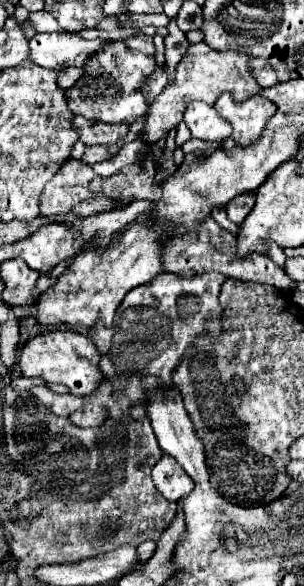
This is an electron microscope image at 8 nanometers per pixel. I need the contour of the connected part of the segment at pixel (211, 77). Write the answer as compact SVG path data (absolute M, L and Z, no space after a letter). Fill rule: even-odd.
M205 42L191 44L187 48L183 60L177 64L175 82L167 84L165 90L151 102L151 106L147 110L147 120L145 120L145 126L143 126L139 138L147 144L155 144L163 136L167 136L167 132L183 120L183 112L185 112L187 104L195 102L195 100L201 100L201 102L213 106L215 100L223 92L229 92L235 102L241 102L249 96L259 94L261 86L257 86L255 78L249 74L247 60L249 60L249 56L241 54L241 52L217 52L211 46L207 46Z

